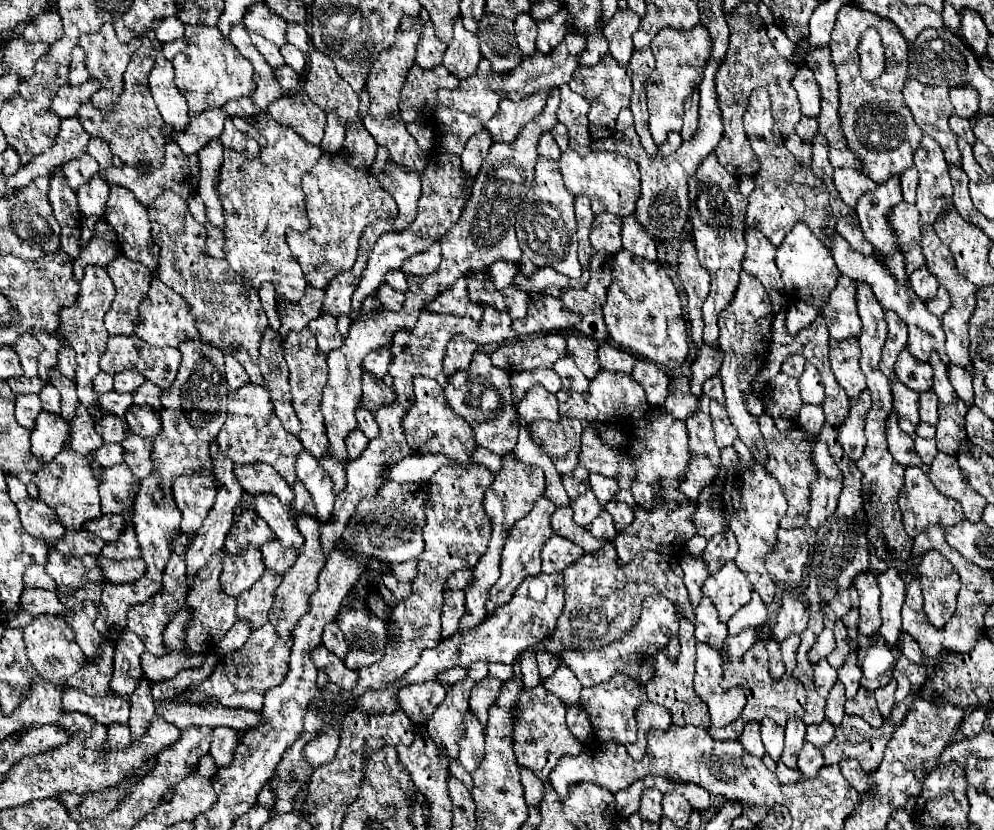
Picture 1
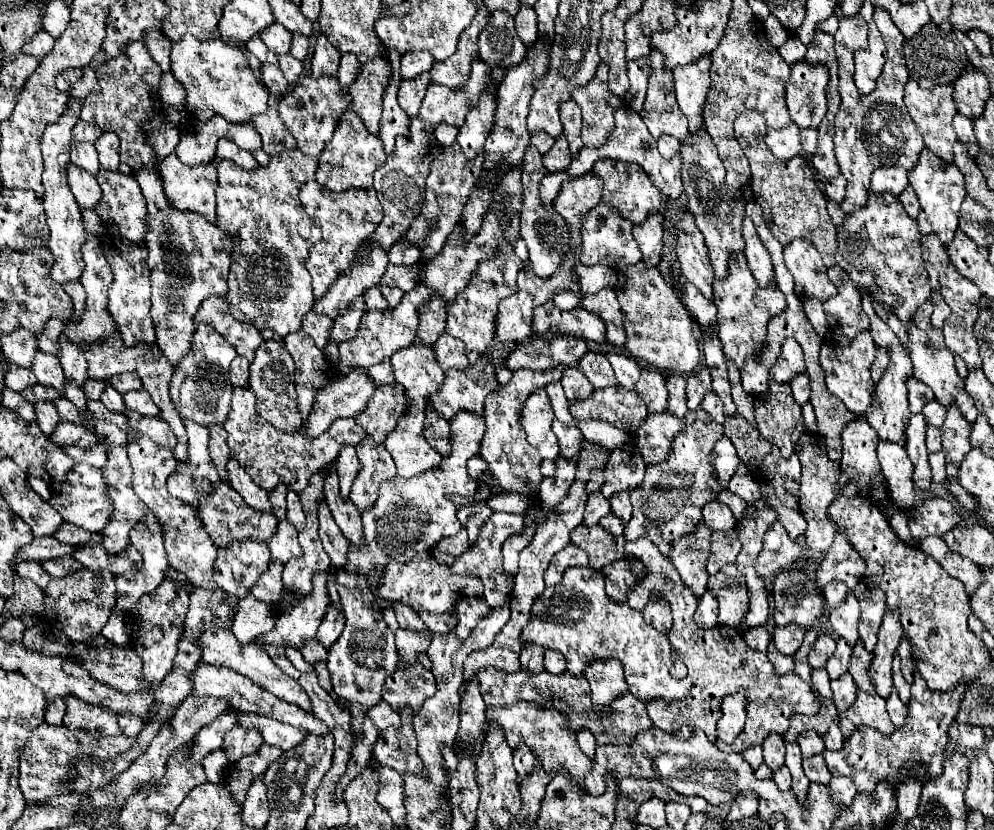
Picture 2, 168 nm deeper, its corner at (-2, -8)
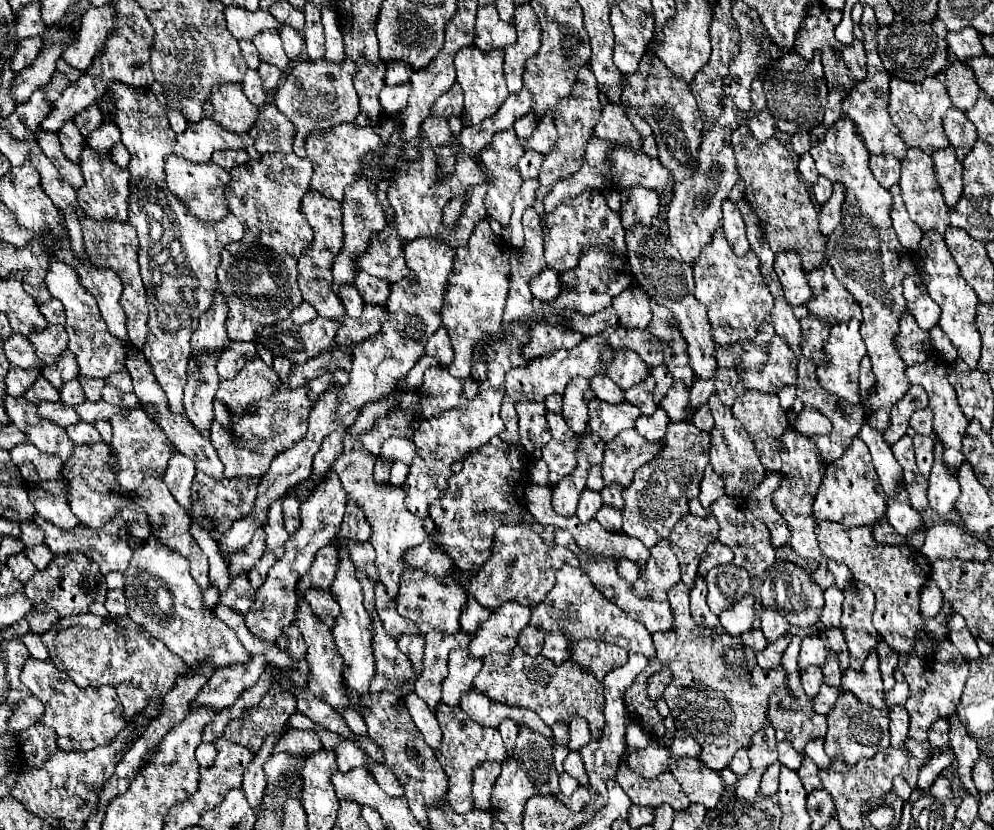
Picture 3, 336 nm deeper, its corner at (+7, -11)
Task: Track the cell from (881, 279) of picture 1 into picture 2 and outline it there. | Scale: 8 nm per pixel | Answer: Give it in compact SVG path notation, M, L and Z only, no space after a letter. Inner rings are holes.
M873 301L873 307L875 307L875 313L893 329L893 333L899 337L899 341L903 343L903 347L909 351L909 357L911 357L911 361L913 361L913 377L919 379L919 381L923 381L925 385L929 385L929 387L933 389L933 393L935 393L935 399L937 399L939 403L943 403L945 407L947 407L951 401L955 401L955 405L961 409L963 417L965 417L969 423L973 423L975 417L977 417L977 409L975 409L971 397L969 397L963 389L959 389L961 383L963 383L963 379L957 375L953 355L949 353L949 349L947 349L945 343L943 343L943 331L939 331L939 329L937 329L937 331L935 331L935 329L931 329L931 331L921 331L921 329L915 325L913 319L911 319L909 323L903 323L903 321L901 321L891 309L887 309L881 301Z

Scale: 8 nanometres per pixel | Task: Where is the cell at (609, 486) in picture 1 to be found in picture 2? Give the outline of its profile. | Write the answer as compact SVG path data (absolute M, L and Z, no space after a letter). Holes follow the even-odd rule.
M631 443L625 449L615 449L609 455L603 473L605 483L601 487L601 493L605 499L611 499L615 493L633 491L643 481L645 465L643 461L639 461L639 453L635 453L635 447Z

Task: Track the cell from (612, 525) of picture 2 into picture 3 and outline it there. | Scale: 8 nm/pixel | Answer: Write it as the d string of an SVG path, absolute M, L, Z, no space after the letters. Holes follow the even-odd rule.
M602 506L598 512L596 512L596 520L608 530L618 530L622 526L622 514L618 508L612 508L612 506Z

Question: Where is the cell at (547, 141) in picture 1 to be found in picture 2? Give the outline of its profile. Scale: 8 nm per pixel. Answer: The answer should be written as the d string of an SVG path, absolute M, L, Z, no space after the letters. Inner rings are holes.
M537 133L535 137L531 137L531 145L535 145L541 155L545 155L545 153L551 149L553 141L555 141L555 139L553 139L551 135L547 135L547 133Z

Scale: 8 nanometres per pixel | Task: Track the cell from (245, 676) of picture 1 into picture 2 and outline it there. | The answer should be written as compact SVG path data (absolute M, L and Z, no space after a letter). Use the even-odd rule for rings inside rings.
M323 573L323 577L315 577L315 593L311 593L311 597L307 597L307 601L303 601L303 605L283 613L281 617L277 617L275 629L263 635L255 637L255 645L259 647L267 647L267 645L279 645L279 647L303 647L307 639L315 639L317 627L327 611L327 589L325 589L325 579L327 575Z

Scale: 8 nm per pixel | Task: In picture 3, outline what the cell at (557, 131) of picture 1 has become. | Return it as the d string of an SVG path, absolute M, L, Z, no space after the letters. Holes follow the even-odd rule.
M526 150L524 156L518 160L518 170L520 170L522 180L536 180L540 174L540 162L542 162L540 152Z

